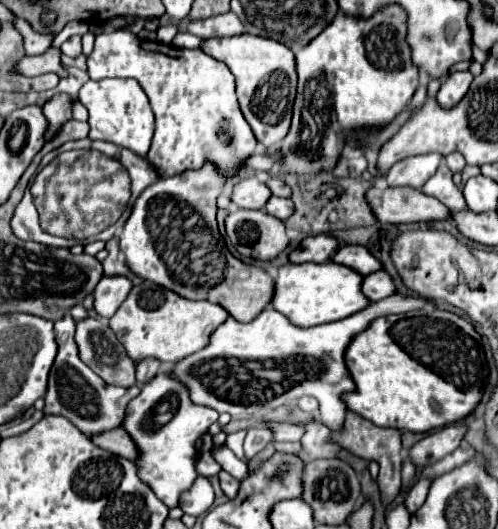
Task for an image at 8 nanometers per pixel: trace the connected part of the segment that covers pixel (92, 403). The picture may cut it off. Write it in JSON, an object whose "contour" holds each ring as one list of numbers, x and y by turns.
{"contour":[[67,313,63,319,55,321,55,339,59,345,59,353,49,373,49,389,45,395,45,413,67,417,81,433,93,437,97,433,105,433,121,427,125,419,125,409,133,397,139,395,139,387,115,387,107,385,97,373,93,373,81,359,79,349,75,345,75,321]]}

